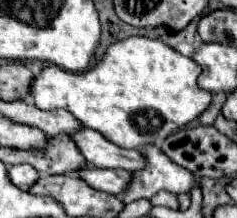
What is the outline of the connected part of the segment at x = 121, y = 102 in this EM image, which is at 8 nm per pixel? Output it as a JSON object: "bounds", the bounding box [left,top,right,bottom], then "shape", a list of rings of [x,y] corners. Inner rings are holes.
{"bounds":[29,37,211,149],"shape":[[[127,37],[107,47],[103,57],[83,73],[45,67],[33,77],[29,95],[41,109],[67,109],[83,127],[99,131],[125,149],[165,139],[169,133],[197,119],[211,103],[211,93],[197,87],[201,67],[161,41]]]}

